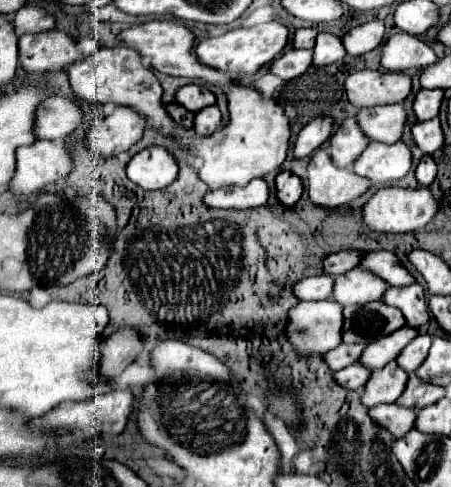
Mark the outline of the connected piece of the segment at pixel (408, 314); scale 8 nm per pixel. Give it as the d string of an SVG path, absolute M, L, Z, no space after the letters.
M417 282L405 288L387 288L383 302L387 306L399 308L405 316L407 326L423 328L429 322L429 308L425 302L425 294Z

